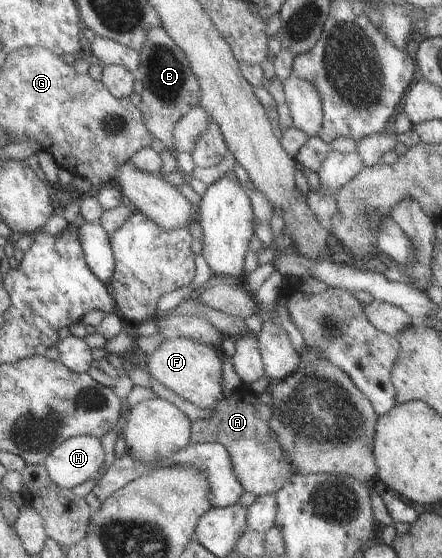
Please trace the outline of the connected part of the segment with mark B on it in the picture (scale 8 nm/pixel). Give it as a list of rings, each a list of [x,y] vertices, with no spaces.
[[[150,26],[146,30],[144,44],[139,51],[139,64],[135,73],[142,83],[140,104],[137,108],[142,112],[144,125],[152,138],[158,139],[164,150],[176,157],[172,142],[172,130],[176,122],[198,104],[200,86],[196,76],[190,70],[188,60],[182,50],[174,44],[170,36],[160,26]]]

